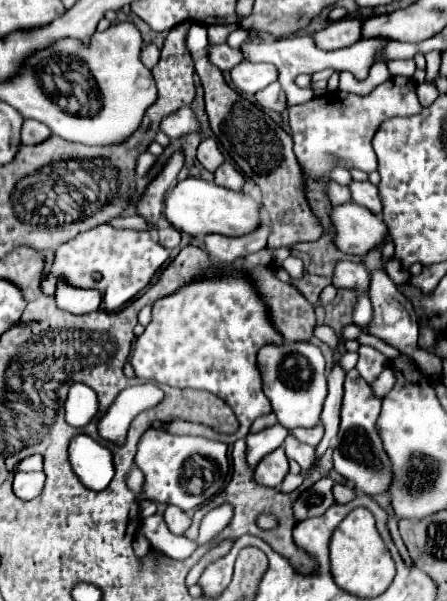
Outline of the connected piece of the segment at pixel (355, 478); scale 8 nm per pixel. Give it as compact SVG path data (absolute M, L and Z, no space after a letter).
M357 370L347 372L345 378L345 398L341 408L341 428L337 436L337 446L333 450L333 466L335 470L349 480L357 490L367 496L387 494L391 486L391 460L383 448L377 418L381 412L381 400L371 394L369 384L361 378Z

